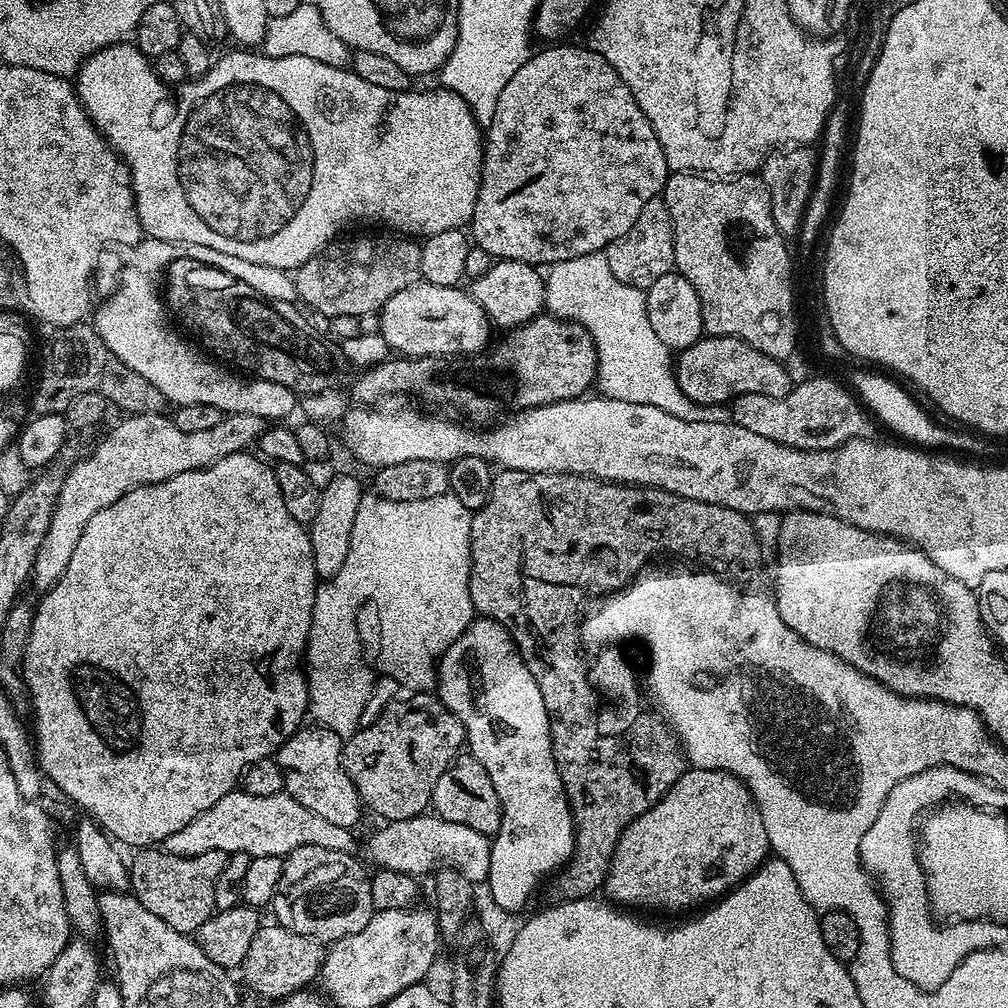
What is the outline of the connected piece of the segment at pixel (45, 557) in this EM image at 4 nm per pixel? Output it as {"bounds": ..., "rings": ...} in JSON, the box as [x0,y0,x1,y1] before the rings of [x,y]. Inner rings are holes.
{"bounds":[30,412,266,593],"rings":[[[159,412],[141,416],[128,414],[123,419],[117,428],[110,429],[97,442],[96,449],[89,456],[82,457],[68,473],[63,473],[60,497],[50,518],[50,530],[46,530],[46,538],[32,567],[30,584],[37,588],[37,593],[47,592],[60,581],[62,574],[66,574],[74,546],[78,546],[86,522],[90,522],[98,510],[106,510],[106,506],[118,502],[118,498],[143,484],[157,484],[183,472],[211,468],[214,462],[230,454],[251,449],[266,427],[266,421],[254,414],[226,414],[214,430],[201,430],[195,434],[178,430],[172,419]]]}

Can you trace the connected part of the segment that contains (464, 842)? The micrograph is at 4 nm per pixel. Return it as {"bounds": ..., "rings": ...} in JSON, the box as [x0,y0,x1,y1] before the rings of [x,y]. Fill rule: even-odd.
{"bounds":[368,814,492,886],"rings":[[[435,814],[411,816],[405,820],[389,820],[383,826],[385,828],[378,829],[368,840],[368,856],[376,863],[377,869],[398,870],[402,874],[423,878],[427,872],[432,874],[443,867],[456,868],[474,886],[483,885],[487,881],[492,845],[489,837],[483,836],[478,830],[470,830],[470,826],[462,826],[458,822],[446,822],[446,818]]]}

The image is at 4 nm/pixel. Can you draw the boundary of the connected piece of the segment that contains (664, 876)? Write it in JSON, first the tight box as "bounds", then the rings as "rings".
{"bounds":[602,767,769,913],"rings":[[[689,767],[655,806],[630,822],[614,850],[612,868],[604,880],[602,892],[611,903],[628,910],[665,908],[668,912],[687,913],[731,892],[769,856],[766,826],[752,791],[728,772]]]}

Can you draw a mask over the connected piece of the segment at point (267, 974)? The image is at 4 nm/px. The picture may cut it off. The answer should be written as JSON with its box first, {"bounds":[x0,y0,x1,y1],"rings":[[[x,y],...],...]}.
{"bounds":[242,922,325,1000],"rings":[[[275,922],[265,923],[250,944],[242,965],[244,980],[248,988],[259,999],[281,1000],[295,992],[303,992],[308,984],[320,975],[320,968],[324,965],[325,945],[318,940],[311,940],[308,936],[294,934]]]}

